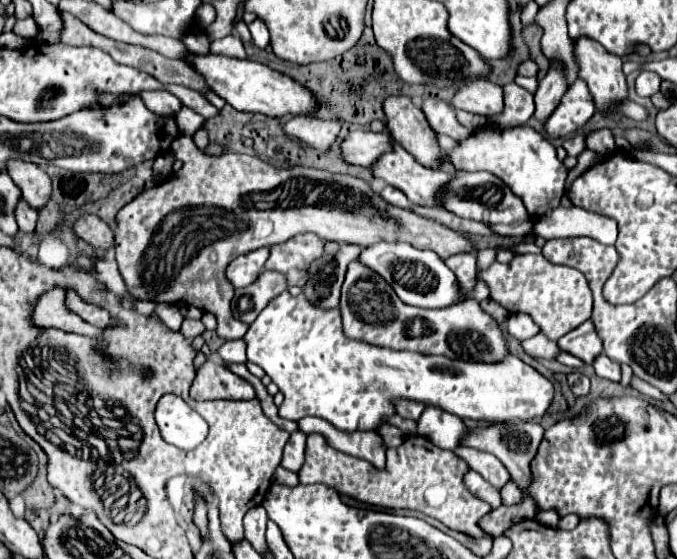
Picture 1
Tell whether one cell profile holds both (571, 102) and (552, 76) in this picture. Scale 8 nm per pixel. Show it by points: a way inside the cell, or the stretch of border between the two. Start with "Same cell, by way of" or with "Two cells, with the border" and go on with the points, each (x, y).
Two cells, with the border (544, 123), (560, 104), (561, 98), (568, 90), (568, 87)

